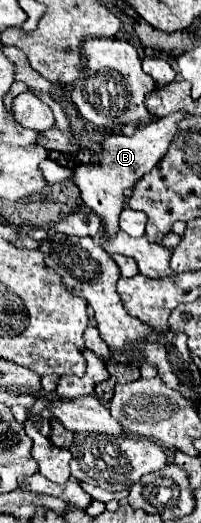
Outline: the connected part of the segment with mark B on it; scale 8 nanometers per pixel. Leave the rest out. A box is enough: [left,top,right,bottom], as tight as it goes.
[73,111,185,237]

